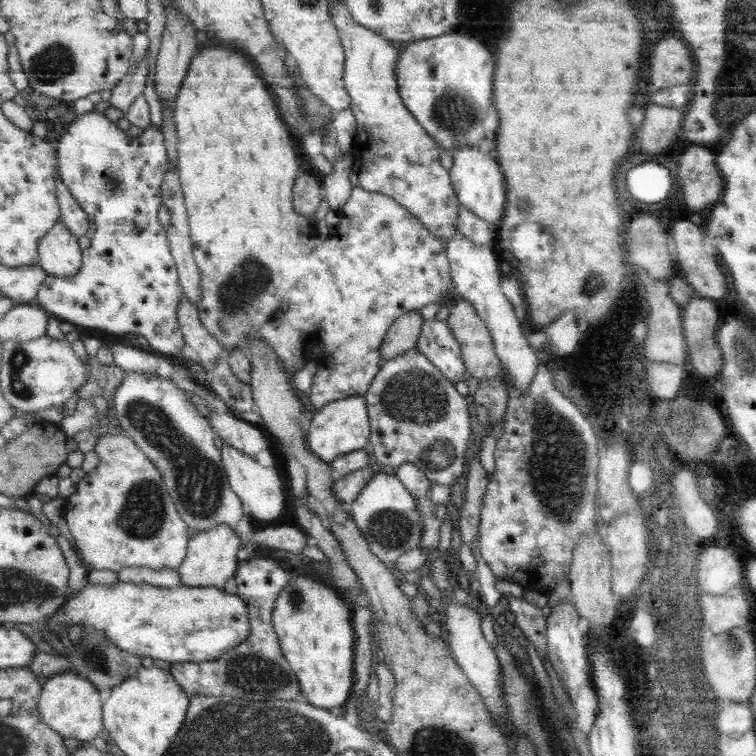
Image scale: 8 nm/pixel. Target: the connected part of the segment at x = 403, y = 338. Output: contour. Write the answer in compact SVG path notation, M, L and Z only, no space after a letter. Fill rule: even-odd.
M413 310L400 316L391 325L384 338L383 362L415 349L422 335L423 323L423 316L419 310Z

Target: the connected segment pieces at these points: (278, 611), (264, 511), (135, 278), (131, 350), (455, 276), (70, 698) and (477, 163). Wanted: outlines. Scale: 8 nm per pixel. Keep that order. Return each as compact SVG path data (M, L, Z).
M297 573L291 575L289 584L277 599L272 619L281 648L296 671L303 696L317 708L344 708L351 697L356 668L352 612L356 605L351 605L349 598L329 584L328 579L313 579Z
M222 442L222 445L222 458L232 489L236 491L244 504L248 504L250 515L257 522L272 526L273 520L277 520L285 508L285 492L283 492L281 474L277 472L277 468L265 468L263 464L253 459L253 456L243 453L229 443Z
M92 110L75 117L61 136L56 146L58 173L83 210L94 216L97 229L90 247L83 250L84 260L79 274L48 274L39 289L37 305L74 326L97 328L117 336L133 332L144 337L160 353L180 356L181 348L186 344L179 319L180 302L185 295L169 246L168 231L158 217L164 204L164 180L171 168L168 149L164 134L157 125L149 125L137 137L127 136L125 131L103 113Z
M113 343L110 347L114 354L115 364L125 369L127 373L159 374L159 362L151 352L121 343Z
M458 232L451 240L445 242L448 247L448 257L452 265L452 279L455 282L454 290L458 294L459 299L473 303L478 314L487 323L488 329L491 331L492 337L496 342L496 353L501 359L502 366L505 368L508 377L512 380L511 385L515 385L516 389L524 394L528 389L529 383L536 374L536 366L538 365L535 355L531 351L527 340L521 336L519 332L519 322L517 322L517 313L513 303L507 298L507 295L501 288L500 256L495 253L495 246L489 244L476 244L469 240L464 234Z
M61 672L42 685L39 709L44 721L64 738L91 742L101 736L104 725L104 700L100 691L77 672Z
M462 146L452 153L451 177L460 204L487 222L501 223L508 201L507 182L497 158L483 153L477 146Z

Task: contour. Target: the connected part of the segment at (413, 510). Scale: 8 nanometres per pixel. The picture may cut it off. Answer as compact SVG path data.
M377 472L361 494L349 504L349 508L371 551L383 562L396 562L406 551L422 546L425 536L424 515L420 513L416 495L405 487L396 474Z

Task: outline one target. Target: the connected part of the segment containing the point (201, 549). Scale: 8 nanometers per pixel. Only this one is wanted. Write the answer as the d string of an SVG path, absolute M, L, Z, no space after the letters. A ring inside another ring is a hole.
M220 524L213 530L198 531L189 544L188 556L178 568L182 581L187 586L225 588L225 584L236 576L240 566L238 555L245 544L243 538L228 524Z

